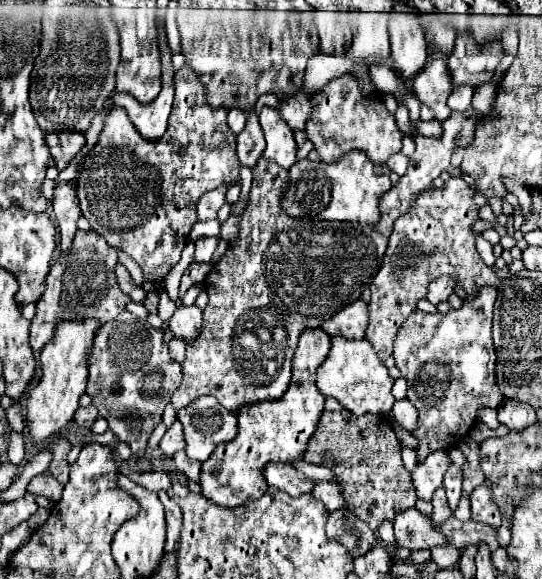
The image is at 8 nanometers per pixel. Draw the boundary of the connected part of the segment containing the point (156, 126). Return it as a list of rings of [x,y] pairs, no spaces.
[[[163,28],[159,30],[157,40],[159,40],[159,52],[161,52],[161,62],[163,62],[163,86],[157,100],[153,100],[151,104],[139,104],[129,94],[113,94],[115,106],[125,108],[135,128],[143,134],[143,138],[149,138],[149,140],[161,138],[165,134],[167,118],[169,118],[169,112],[173,106],[173,94],[175,94],[175,86],[173,86],[175,70],[171,66],[171,50],[167,46]]]

